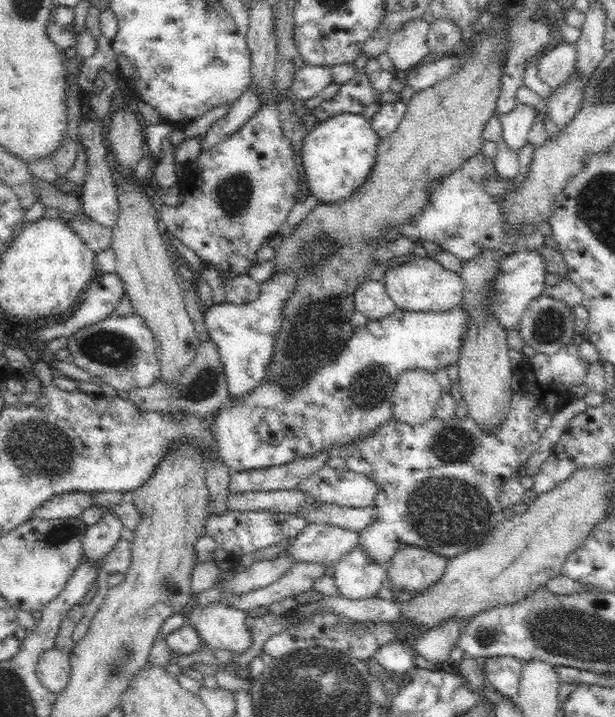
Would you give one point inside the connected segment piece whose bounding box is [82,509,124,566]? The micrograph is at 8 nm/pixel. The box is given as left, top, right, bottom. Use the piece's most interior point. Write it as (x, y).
(98, 539)

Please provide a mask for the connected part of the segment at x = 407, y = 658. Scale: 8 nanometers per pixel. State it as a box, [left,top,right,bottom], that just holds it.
[372,641,415,673]

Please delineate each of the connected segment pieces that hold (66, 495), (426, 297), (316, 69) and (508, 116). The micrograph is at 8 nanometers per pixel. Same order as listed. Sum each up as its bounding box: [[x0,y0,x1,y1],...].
[[30,492,95,520],[384,256,464,312],[292,65,334,100],[498,102,535,152]]

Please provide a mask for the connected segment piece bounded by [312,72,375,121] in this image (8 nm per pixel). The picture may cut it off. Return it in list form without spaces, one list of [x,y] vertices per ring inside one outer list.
[[[359,72],[352,80],[341,86],[335,97],[322,101],[318,107],[314,108],[312,114],[321,121],[337,114],[361,113],[368,104],[373,102],[375,98],[370,79]]]

